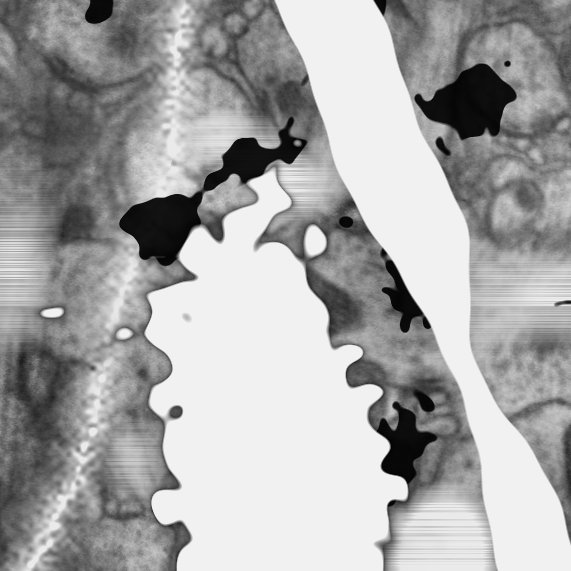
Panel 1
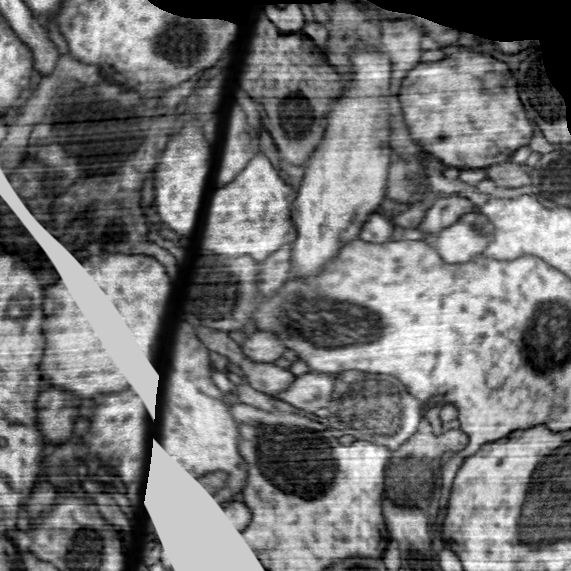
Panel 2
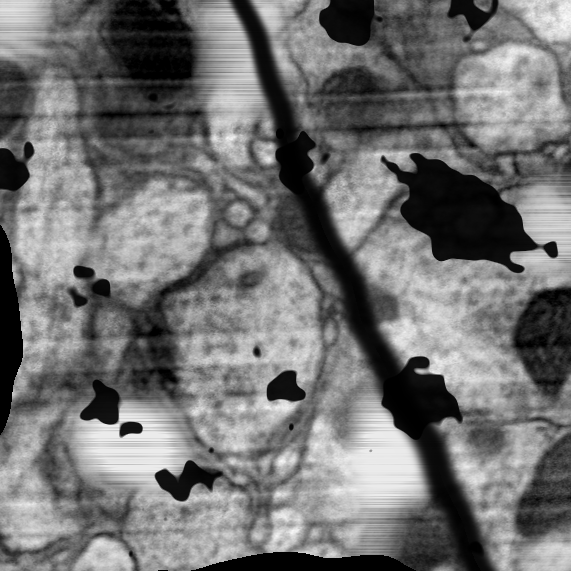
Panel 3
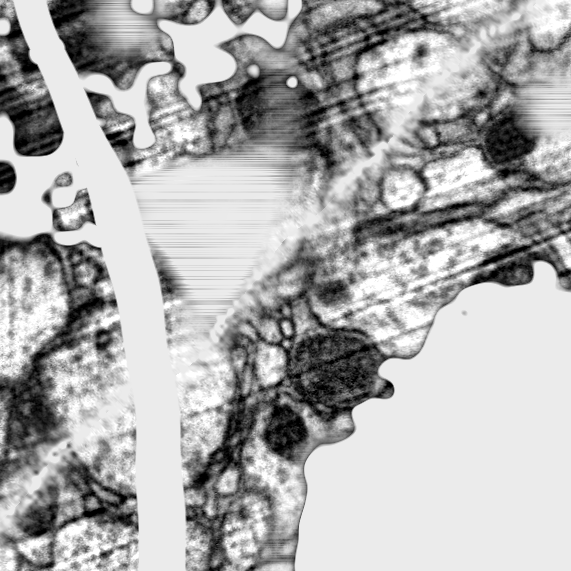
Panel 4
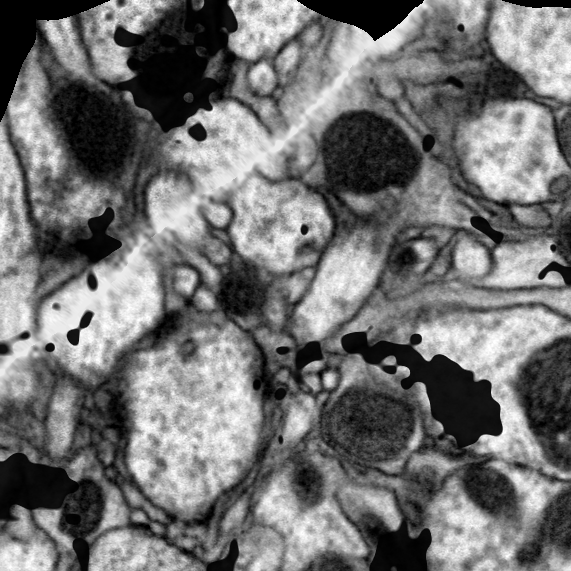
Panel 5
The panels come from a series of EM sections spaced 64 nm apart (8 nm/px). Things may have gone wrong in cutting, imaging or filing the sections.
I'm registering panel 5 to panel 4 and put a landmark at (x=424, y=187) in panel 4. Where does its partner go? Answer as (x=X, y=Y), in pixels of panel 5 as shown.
(x=495, y=265)

